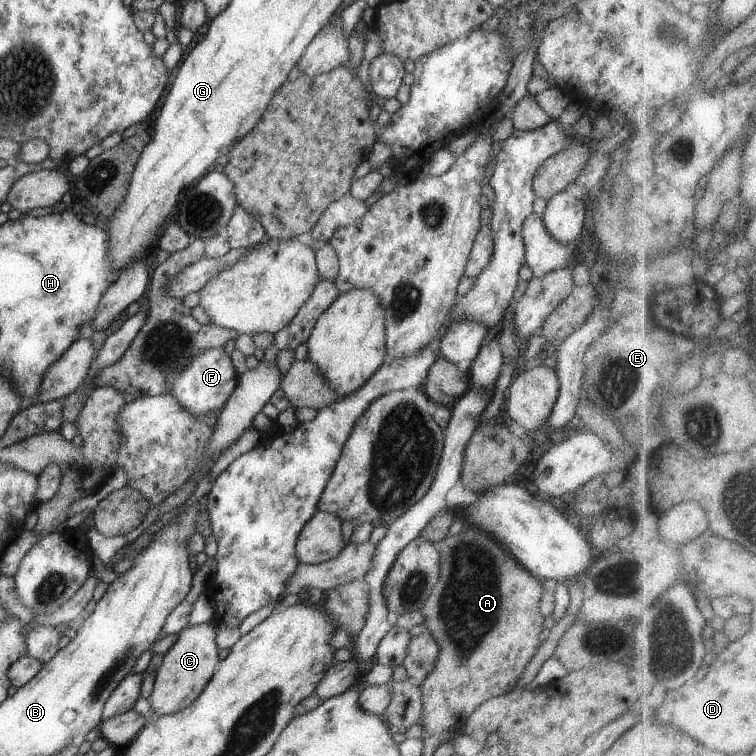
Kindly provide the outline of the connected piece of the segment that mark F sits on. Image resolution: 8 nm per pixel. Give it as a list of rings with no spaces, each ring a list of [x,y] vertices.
[[[206,348],[198,356],[194,356],[182,370],[178,370],[172,378],[168,378],[168,392],[172,398],[176,398],[184,410],[188,410],[194,416],[202,416],[208,412],[223,410],[228,398],[236,390],[237,375],[231,356],[223,348]]]

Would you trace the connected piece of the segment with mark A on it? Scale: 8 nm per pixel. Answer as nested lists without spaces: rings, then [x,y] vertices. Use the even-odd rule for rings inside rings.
[[[467,524],[467,526],[458,534],[446,536],[438,544],[440,554],[440,577],[438,582],[434,584],[432,592],[428,596],[423,607],[420,609],[426,628],[432,632],[432,636],[436,640],[439,647],[439,654],[434,664],[434,670],[424,678],[419,684],[419,688],[422,694],[422,705],[423,705],[423,727],[424,733],[434,734],[441,731],[456,730],[460,732],[464,727],[464,723],[467,721],[468,716],[476,711],[476,708],[480,704],[484,704],[486,700],[502,696],[510,691],[516,683],[519,681],[520,674],[524,672],[526,665],[532,660],[534,655],[538,652],[541,646],[540,633],[544,630],[543,622],[545,617],[540,612],[540,600],[543,594],[542,581],[535,578],[530,572],[527,572],[517,561],[510,550],[504,546],[504,544],[498,543],[498,538],[494,538],[490,532],[484,532],[482,528],[474,526],[474,524]]]

